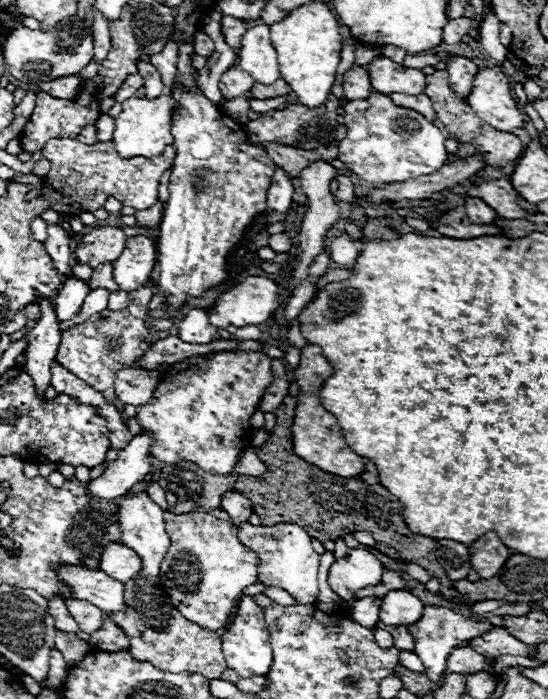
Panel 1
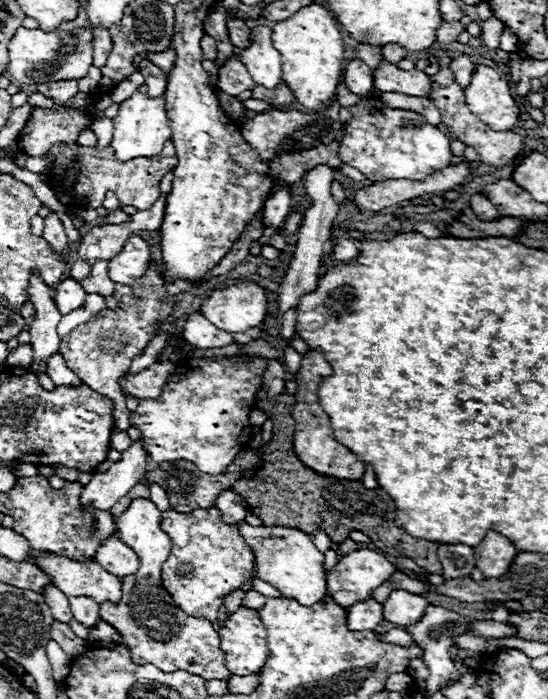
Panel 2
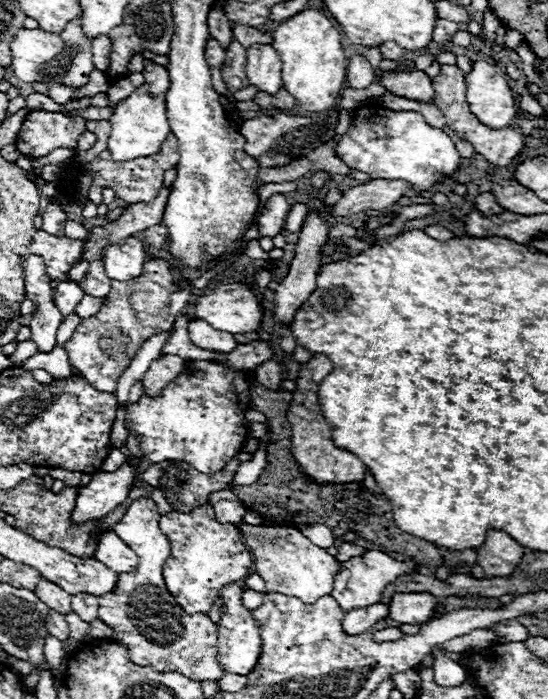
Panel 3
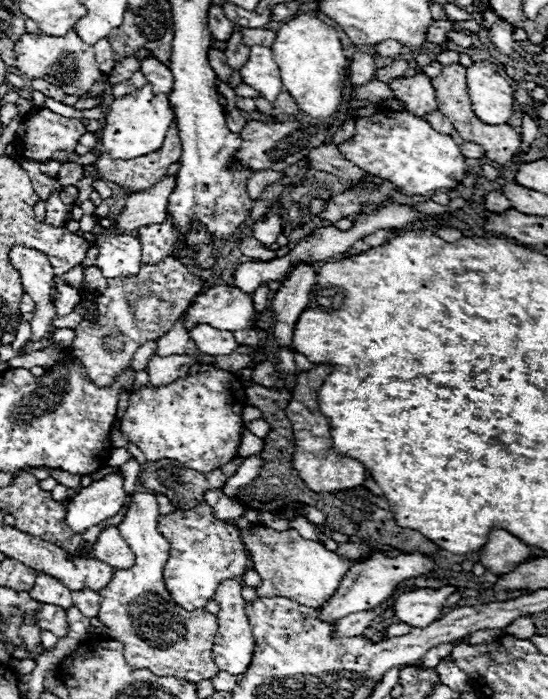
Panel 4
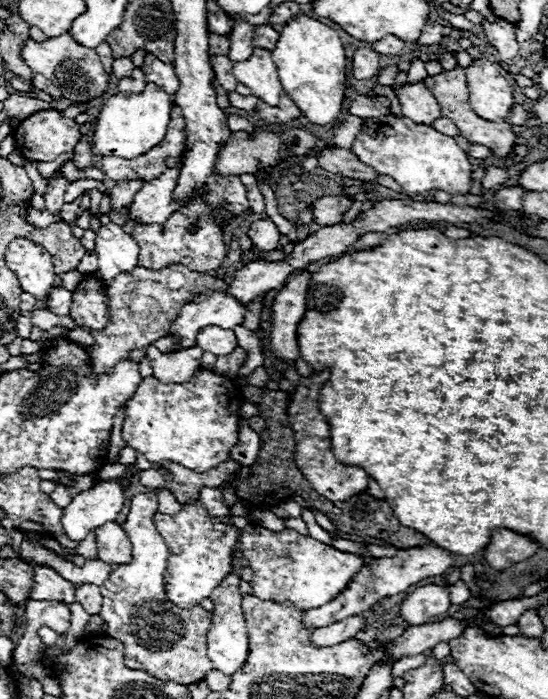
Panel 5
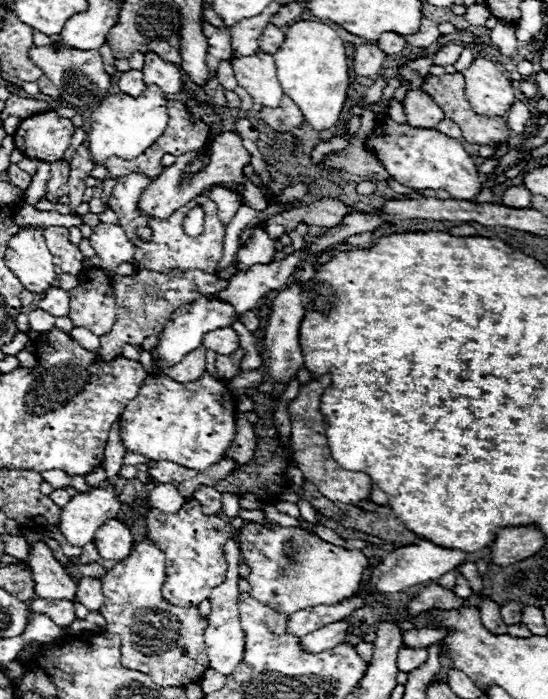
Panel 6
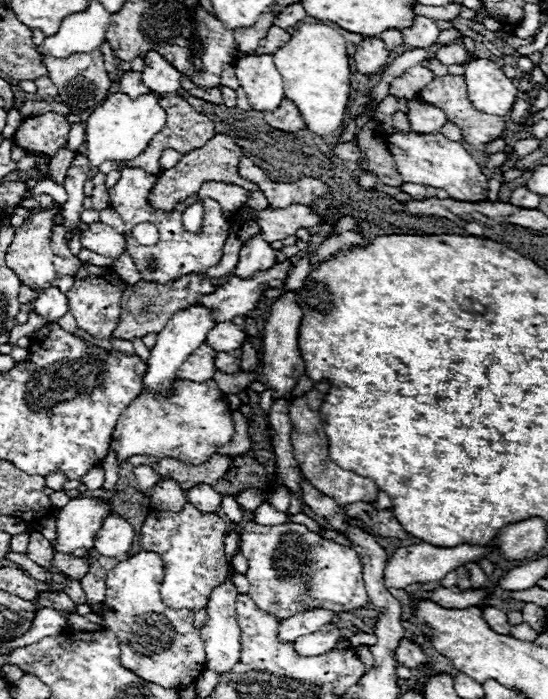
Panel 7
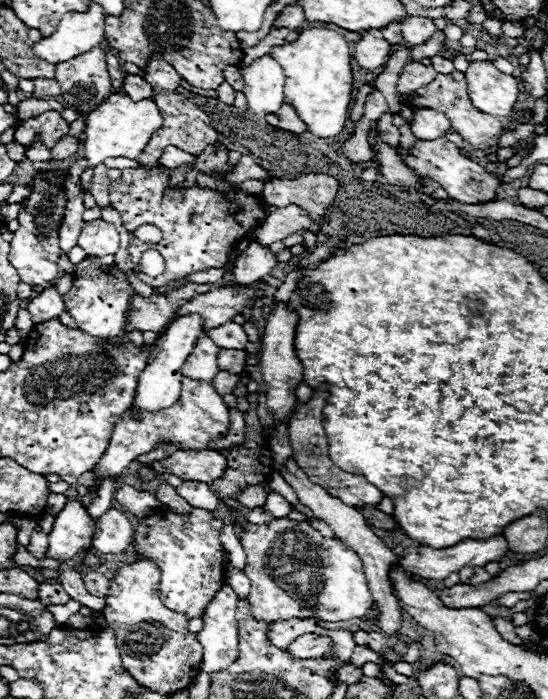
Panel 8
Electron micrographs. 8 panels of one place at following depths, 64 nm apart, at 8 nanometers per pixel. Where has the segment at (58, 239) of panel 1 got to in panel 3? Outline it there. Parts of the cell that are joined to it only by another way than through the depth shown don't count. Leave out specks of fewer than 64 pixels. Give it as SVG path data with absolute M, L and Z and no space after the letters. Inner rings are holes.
M50 202L46 206L46 212L44 212L44 224L42 228L50 234L56 234L56 236L62 236L64 234L64 224L66 224L68 216L62 208L62 204L56 204L56 202Z

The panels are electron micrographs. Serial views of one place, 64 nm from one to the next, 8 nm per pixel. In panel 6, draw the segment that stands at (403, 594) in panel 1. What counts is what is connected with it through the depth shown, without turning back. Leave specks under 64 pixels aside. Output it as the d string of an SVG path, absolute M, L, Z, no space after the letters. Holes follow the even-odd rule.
M432 584L424 590L418 592L418 596L408 604L408 610L412 616L422 616L426 610L430 608L436 608L436 610L452 610L452 608L460 608L468 602L458 598L454 594L454 590L448 590L448 588L442 588L438 584Z

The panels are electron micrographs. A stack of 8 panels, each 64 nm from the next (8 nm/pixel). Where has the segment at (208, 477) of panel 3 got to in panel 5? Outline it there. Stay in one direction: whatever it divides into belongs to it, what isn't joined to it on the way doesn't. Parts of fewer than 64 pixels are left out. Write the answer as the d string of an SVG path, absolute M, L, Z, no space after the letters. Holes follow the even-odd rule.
M162 460L152 468L138 472L138 478L148 488L154 490L168 488L180 504L192 504L194 500L198 500L200 488L204 486L218 488L218 484L226 482L226 478L238 472L238 468L240 464L236 460L226 460L226 464L220 464L210 472L194 472L194 470L186 470L180 464Z

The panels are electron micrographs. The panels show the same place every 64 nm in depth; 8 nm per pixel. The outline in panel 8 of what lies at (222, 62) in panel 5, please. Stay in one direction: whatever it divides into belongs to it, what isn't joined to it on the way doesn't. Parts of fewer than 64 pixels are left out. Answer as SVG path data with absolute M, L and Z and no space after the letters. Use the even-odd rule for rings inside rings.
M228 66L226 72L224 72L224 78L226 78L226 82L228 82L232 88L242 90L244 80L242 80L242 74L240 74L240 68L238 68L238 66Z

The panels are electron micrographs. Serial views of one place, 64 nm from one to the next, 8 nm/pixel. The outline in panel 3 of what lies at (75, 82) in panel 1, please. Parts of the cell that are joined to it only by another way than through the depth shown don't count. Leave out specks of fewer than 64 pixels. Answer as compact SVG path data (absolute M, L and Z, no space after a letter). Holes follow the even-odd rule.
M34 82L32 84L36 92L46 94L48 98L52 98L56 104L66 104L70 100L70 96L74 94L74 88L62 86L62 84L44 84L44 82Z

